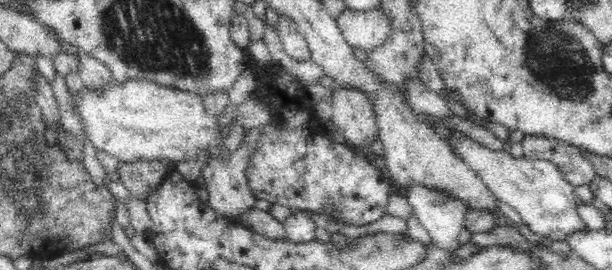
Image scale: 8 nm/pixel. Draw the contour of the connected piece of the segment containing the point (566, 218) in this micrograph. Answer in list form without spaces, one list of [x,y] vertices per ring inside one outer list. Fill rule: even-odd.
[[[450,129],[448,141],[452,151],[462,157],[469,167],[477,173],[494,195],[495,199],[510,205],[520,214],[524,224],[539,234],[551,238],[552,241],[566,240],[570,235],[580,231],[588,231],[588,227],[578,215],[574,200],[575,188],[565,179],[564,173],[549,160],[530,160],[526,157],[515,158],[509,152],[494,151],[482,147],[480,143],[470,139],[459,131]]]

